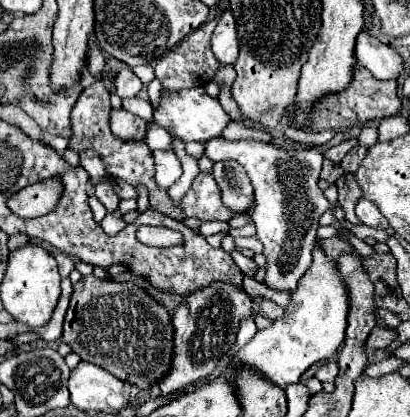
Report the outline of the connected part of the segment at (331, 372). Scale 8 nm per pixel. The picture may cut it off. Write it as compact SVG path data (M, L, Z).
M329 360L325 366L319 368L319 372L315 374L319 382L333 382L337 378L337 372L339 372L339 366L335 360Z

